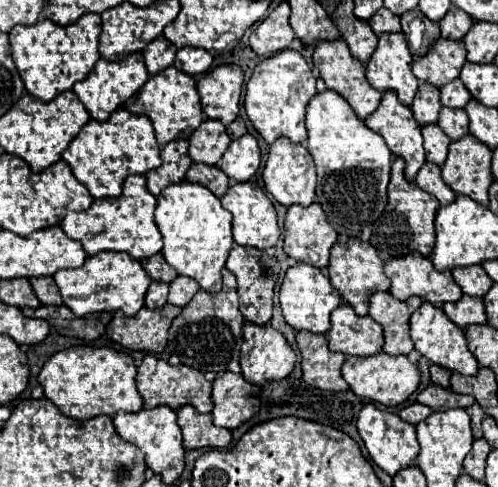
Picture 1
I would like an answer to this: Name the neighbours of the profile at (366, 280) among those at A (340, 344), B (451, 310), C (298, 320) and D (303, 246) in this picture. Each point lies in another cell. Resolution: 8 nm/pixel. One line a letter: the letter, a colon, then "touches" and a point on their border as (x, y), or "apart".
A: touches (353, 309)
B: apart
C: touches (333, 286)
D: touches (329, 255)

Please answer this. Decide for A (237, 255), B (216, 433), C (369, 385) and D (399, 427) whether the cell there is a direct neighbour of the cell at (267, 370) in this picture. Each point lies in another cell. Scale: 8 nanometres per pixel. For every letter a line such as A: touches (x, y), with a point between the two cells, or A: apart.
A: touches (256, 324)
B: apart
C: apart
D: apart

